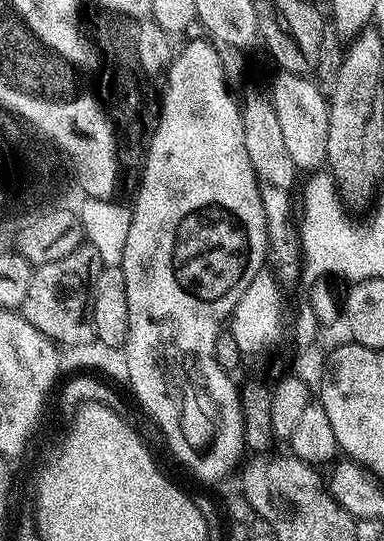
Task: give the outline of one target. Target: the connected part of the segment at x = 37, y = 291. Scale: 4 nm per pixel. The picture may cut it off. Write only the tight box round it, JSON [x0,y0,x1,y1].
[20,245,103,346]

